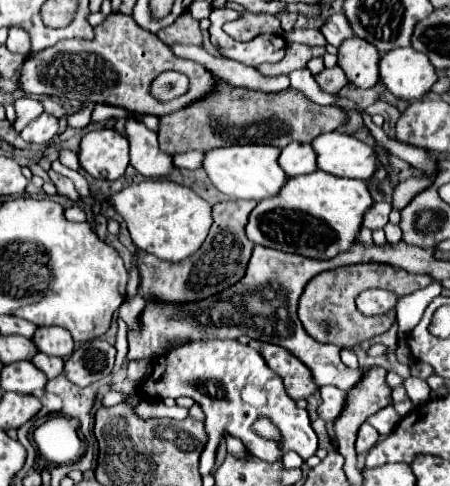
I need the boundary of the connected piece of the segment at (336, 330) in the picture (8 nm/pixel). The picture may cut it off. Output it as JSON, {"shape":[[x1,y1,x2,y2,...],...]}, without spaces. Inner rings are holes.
{"shape":[[356,263,356,265,322,271,314,279,310,279,308,285,304,287,304,293,298,301,298,317,306,333,320,343,332,343,338,347,358,345,362,341,368,341,376,335,386,333,396,321,394,311,382,317,364,317,362,313,358,313,354,299,360,291,370,289,370,287,380,287,380,289,394,291,398,297,402,297,416,289,428,287,430,283,434,283,434,277,430,277,428,273,408,273,388,263]]}

